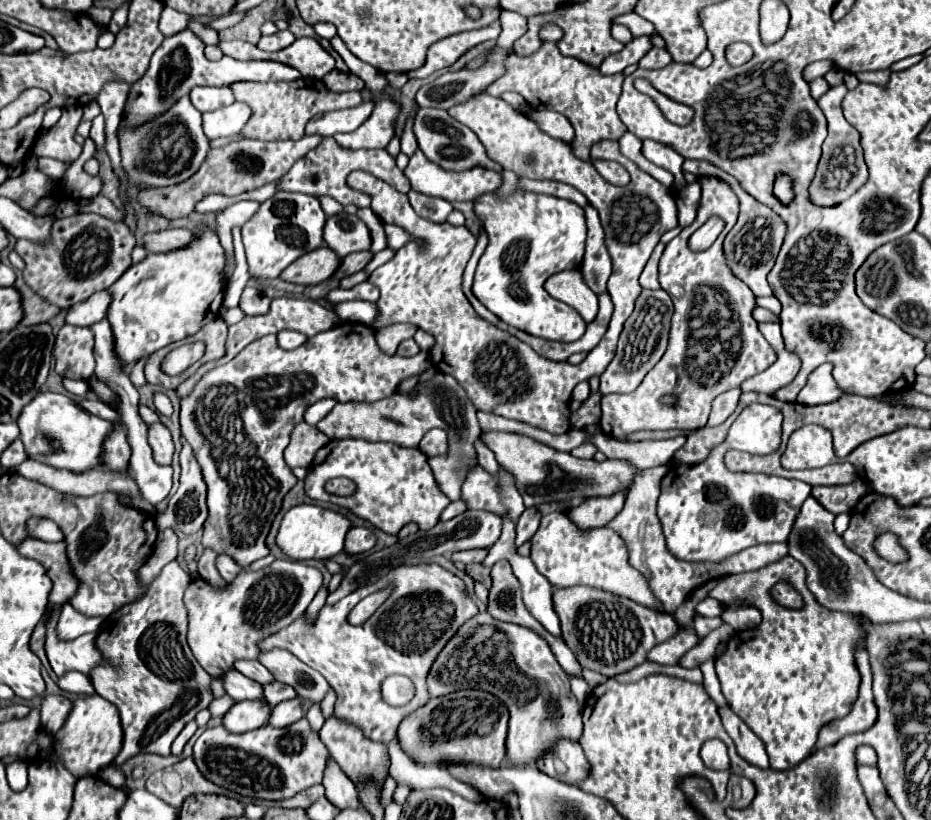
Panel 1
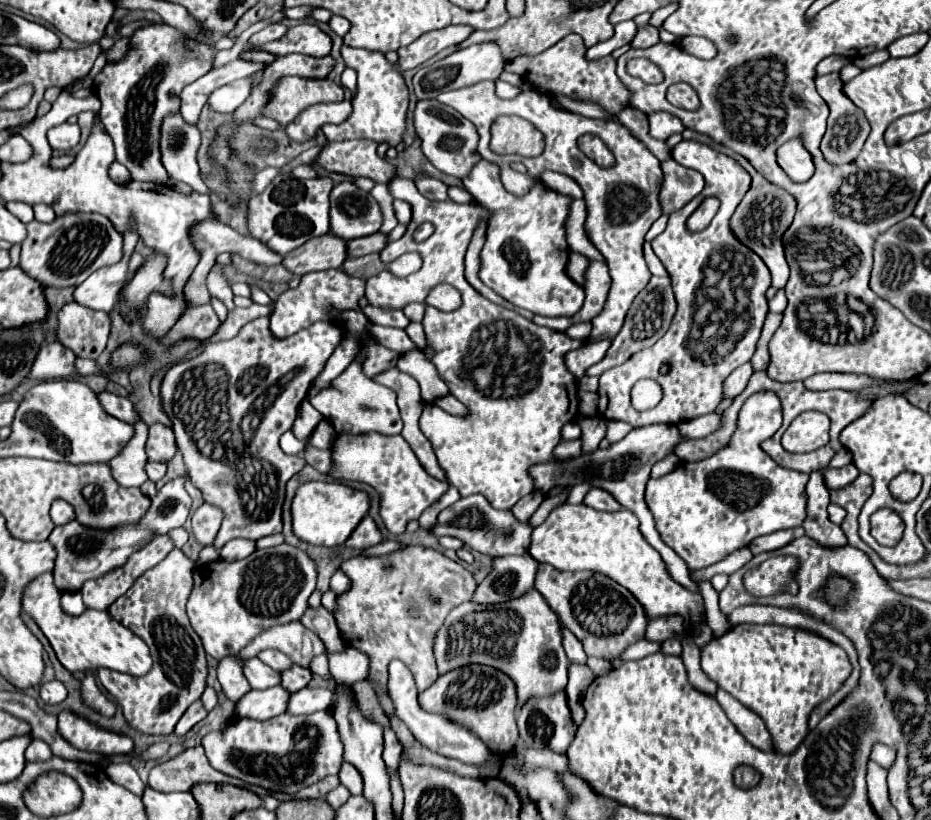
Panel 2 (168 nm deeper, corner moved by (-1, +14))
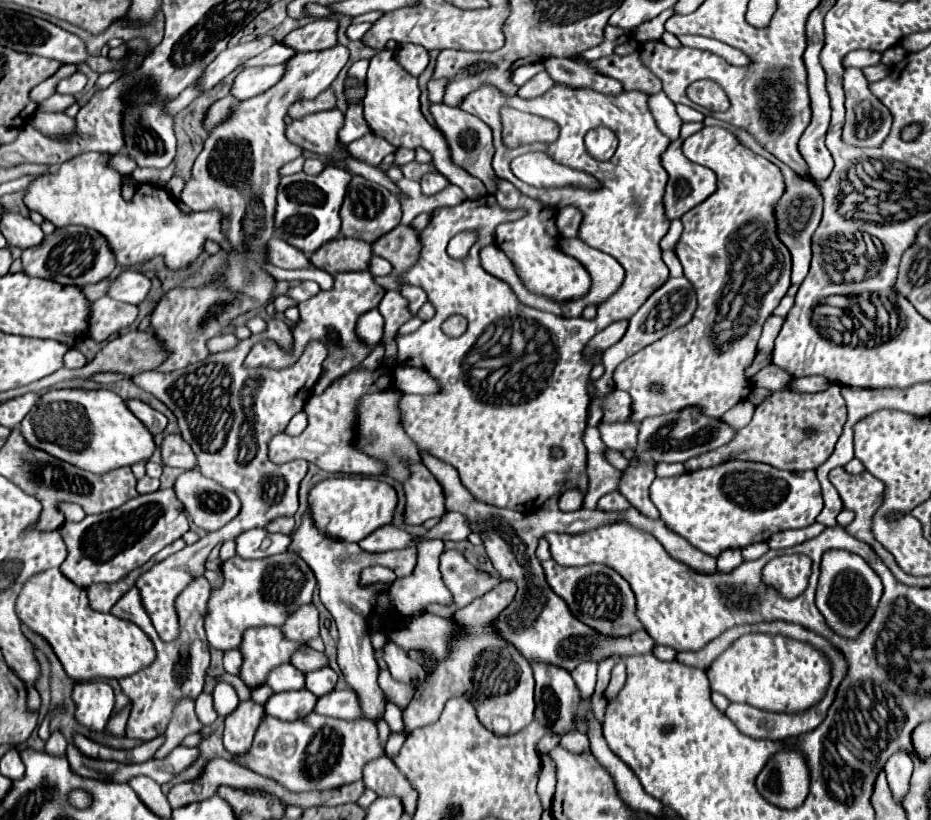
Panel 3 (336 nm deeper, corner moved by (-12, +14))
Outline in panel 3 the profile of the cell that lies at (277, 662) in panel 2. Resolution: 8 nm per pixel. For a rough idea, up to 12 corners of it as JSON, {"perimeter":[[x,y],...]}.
{"perimeter":[[302,646],[290,664],[300,672],[324,668],[326,656]]}

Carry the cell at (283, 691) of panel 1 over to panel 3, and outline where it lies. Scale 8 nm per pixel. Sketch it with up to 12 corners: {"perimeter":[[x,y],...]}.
{"perimeter":[[324,666],[306,674],[306,690],[316,696],[334,688],[338,674]]}

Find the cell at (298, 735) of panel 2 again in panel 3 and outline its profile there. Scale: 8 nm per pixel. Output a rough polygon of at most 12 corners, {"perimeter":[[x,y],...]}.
{"perimeter":[[264,716],[234,762],[290,792],[362,778],[370,720]]}

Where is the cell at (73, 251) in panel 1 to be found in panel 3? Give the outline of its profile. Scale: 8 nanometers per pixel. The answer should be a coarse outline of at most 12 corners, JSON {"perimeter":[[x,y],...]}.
{"perimeter":[[64,226],[24,250],[28,276],[86,286],[108,278],[108,240]]}

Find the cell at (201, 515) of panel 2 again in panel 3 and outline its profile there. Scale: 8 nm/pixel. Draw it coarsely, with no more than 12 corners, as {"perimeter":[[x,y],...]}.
{"perimeter":[[196,474],[174,490],[192,522],[206,532],[240,512],[234,492]]}

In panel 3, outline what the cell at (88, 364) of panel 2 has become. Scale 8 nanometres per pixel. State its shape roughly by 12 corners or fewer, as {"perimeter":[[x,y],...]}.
{"perimeter":[[70,350],[64,356],[66,368],[86,366],[86,356],[80,350]]}

